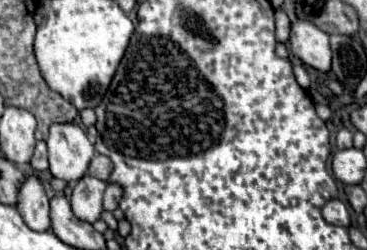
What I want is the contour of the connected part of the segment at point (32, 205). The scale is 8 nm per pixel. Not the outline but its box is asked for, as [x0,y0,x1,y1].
[17,175,51,231]

